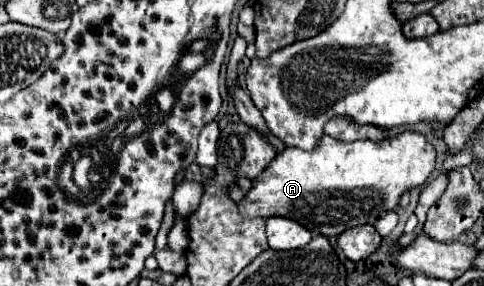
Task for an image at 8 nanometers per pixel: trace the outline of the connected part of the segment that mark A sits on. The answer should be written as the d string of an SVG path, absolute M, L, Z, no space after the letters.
M405 130L393 138L389 136L381 140L381 144L369 138L357 142L339 142L329 136L323 136L321 146L317 146L313 152L285 148L279 156L275 156L275 160L265 168L265 172L253 180L253 190L247 192L243 202L239 202L239 210L245 218L285 216L297 220L301 226L309 230L315 228L315 234L327 238L339 236L341 232L345 232L347 222L349 228L359 224L373 224L385 212L395 210L403 192L425 184L429 174L435 170L435 158L437 152L433 144L415 130Z

